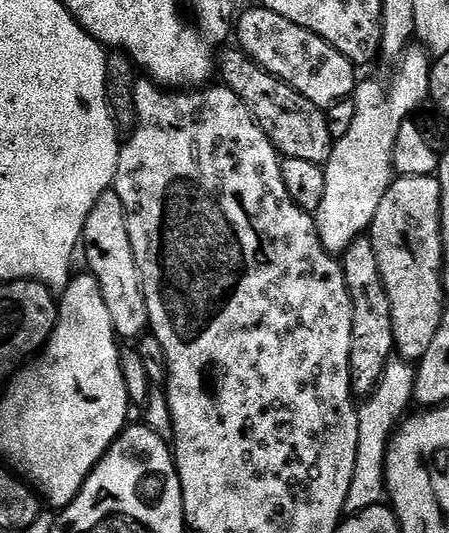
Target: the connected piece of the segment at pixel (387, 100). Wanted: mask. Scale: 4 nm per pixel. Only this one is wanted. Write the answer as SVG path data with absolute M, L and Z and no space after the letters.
M413 44L394 65L397 67L394 68L389 82L358 81L357 89L354 90L351 99L355 108L355 118L351 120L351 128L347 128L347 136L334 141L331 156L324 164L323 200L319 200L319 208L315 212L317 235L323 244L323 248L328 250L330 254L334 256L344 255L349 245L355 239L362 237L375 220L375 212L379 212L379 200L383 200L387 188L393 183L395 177L393 168L395 136L399 132L399 128L403 128L403 124L414 117L413 113L421 105L426 105L429 96L430 65L431 55L429 51L420 44Z

